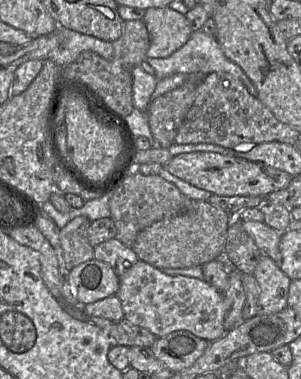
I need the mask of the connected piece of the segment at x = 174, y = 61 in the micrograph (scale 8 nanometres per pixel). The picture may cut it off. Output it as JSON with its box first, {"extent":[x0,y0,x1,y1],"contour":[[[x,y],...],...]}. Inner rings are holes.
{"extent":[145,30,257,101],"contour":[[[201,30],[194,31],[188,41],[177,51],[166,58],[145,59],[155,70],[155,76],[158,79],[155,90],[151,96],[151,101],[179,86],[181,86],[187,77],[205,77],[212,72],[227,72],[235,76],[247,88],[248,92],[257,97],[257,90],[243,70],[234,62],[229,60],[222,51],[215,36],[208,35]]]}

